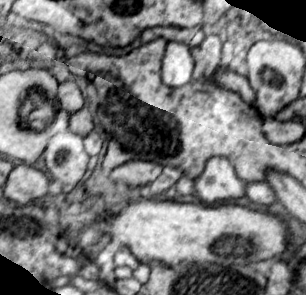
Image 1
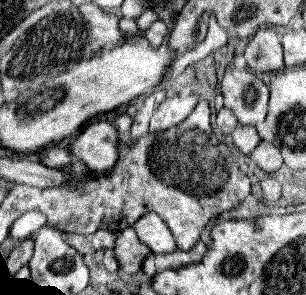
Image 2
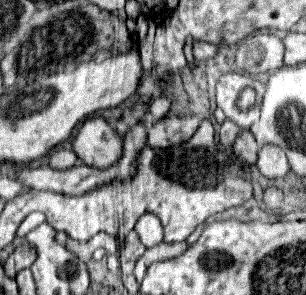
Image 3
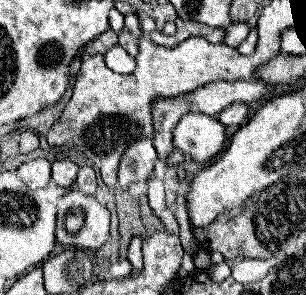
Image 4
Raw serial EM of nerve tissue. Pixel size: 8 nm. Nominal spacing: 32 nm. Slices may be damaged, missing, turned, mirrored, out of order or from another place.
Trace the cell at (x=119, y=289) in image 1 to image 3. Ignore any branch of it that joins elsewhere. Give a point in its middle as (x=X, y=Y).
(x=134, y=10)

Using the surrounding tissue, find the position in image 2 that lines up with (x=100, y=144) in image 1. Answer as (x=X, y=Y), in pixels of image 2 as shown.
(x=219, y=120)

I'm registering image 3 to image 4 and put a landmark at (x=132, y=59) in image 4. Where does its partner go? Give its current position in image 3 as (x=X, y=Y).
(x=139, y=230)

